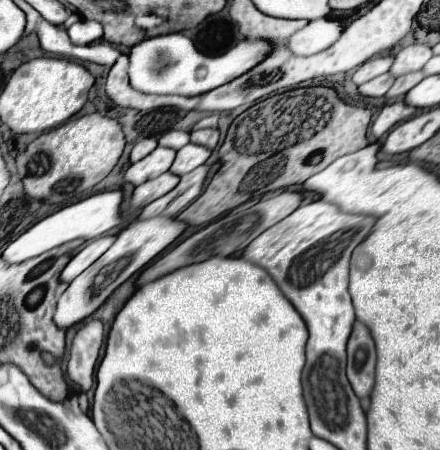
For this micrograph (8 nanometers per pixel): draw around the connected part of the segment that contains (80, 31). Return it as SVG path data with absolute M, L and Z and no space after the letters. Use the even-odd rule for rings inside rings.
M87 19L73 23L67 31L69 31L71 41L75 41L79 45L89 45L89 43L101 39L101 35L103 35L101 25L97 21L87 21Z

